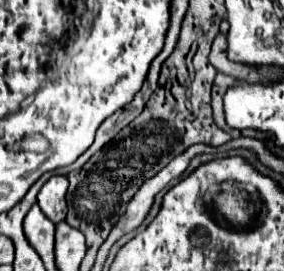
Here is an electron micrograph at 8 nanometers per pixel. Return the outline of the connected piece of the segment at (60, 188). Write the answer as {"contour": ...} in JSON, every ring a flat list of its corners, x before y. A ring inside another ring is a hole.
{"contour":[[51,176,43,184,43,188,39,190,39,196,37,196,39,208,55,224,65,220,65,216,67,216,67,200,65,200,67,186,69,186,67,176]]}

